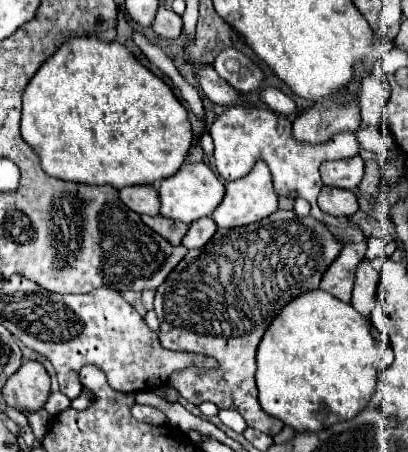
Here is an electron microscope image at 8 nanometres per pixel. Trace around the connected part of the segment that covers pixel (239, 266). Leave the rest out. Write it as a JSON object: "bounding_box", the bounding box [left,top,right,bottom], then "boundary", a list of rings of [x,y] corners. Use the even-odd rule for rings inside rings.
{"bounding_box":[155,210,343,436],"boundary":[[[277,210],[261,222],[233,228],[233,230],[217,230],[213,240],[199,250],[189,250],[187,256],[173,268],[167,280],[155,290],[155,312],[161,322],[161,344],[169,350],[183,352],[199,352],[213,356],[219,362],[217,372],[199,372],[197,368],[187,368],[183,372],[175,372],[169,378],[169,384],[179,390],[179,394],[191,402],[213,402],[219,408],[237,410],[247,426],[275,436],[283,430],[283,422],[265,414],[257,402],[257,386],[255,386],[255,368],[257,368],[257,346],[273,322],[273,318],[281,312],[297,296],[317,290],[323,274],[331,266],[331,262],[339,256],[343,244],[337,244],[323,222],[313,216],[299,218],[295,210]]]}

